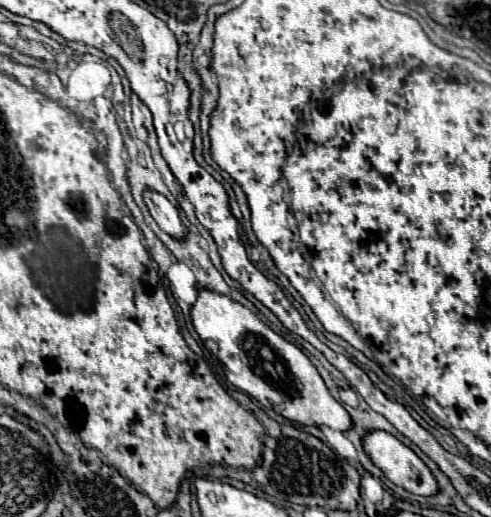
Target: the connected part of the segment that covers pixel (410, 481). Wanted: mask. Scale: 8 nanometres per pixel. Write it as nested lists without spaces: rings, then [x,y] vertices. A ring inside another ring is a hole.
[[[376,430],[370,436],[364,436],[364,448],[370,454],[372,462],[384,472],[384,476],[394,482],[396,486],[412,492],[412,494],[420,494],[420,496],[436,496],[438,494],[438,482],[434,478],[434,474],[430,472],[430,468],[408,448],[404,446],[398,438],[394,438],[388,432]]]

